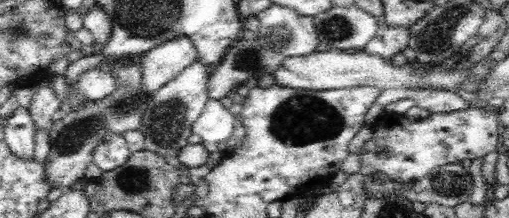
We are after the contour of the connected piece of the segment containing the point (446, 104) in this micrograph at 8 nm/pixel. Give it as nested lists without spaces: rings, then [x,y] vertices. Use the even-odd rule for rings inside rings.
[[[418,89],[412,93],[418,108],[432,113],[450,113],[470,108],[471,103],[464,101],[454,92],[436,89]]]

